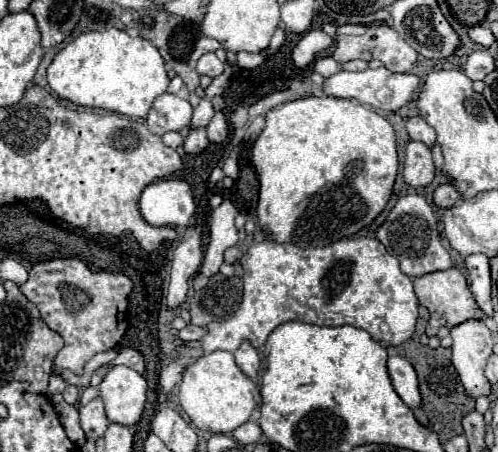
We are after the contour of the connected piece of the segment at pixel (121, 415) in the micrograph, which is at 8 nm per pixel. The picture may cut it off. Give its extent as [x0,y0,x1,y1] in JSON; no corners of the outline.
[101,367,147,425]

